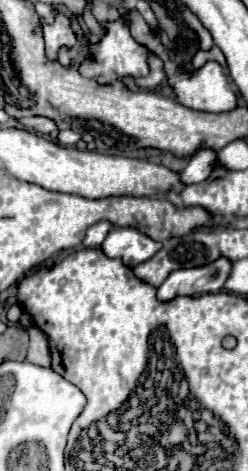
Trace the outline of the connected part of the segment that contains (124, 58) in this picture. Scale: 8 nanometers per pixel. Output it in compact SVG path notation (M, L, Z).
M122 21L104 25L108 27L108 35L104 35L98 45L90 45L94 61L82 63L80 73L90 79L98 79L100 83L108 83L124 75L130 77L146 75L148 73L146 47L138 45L132 39L128 27L124 27Z

